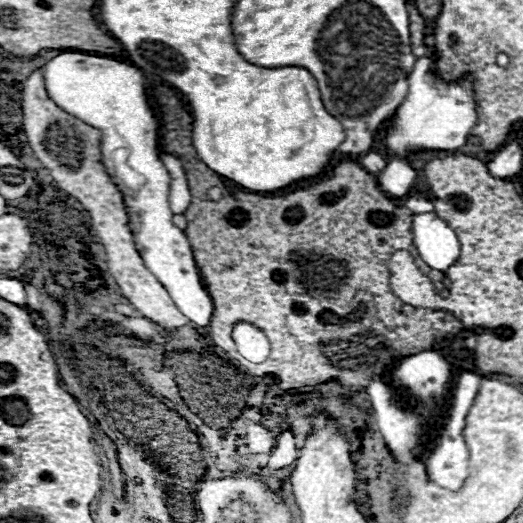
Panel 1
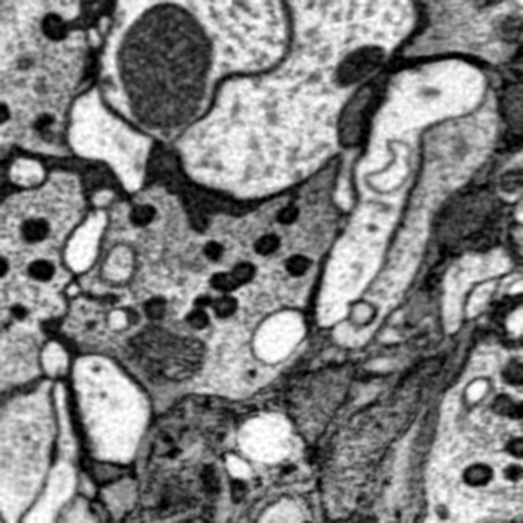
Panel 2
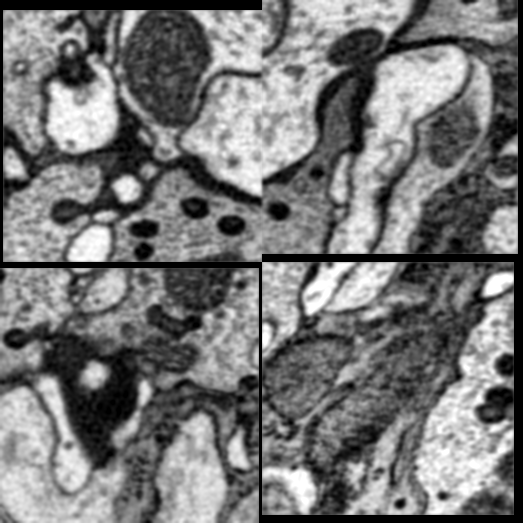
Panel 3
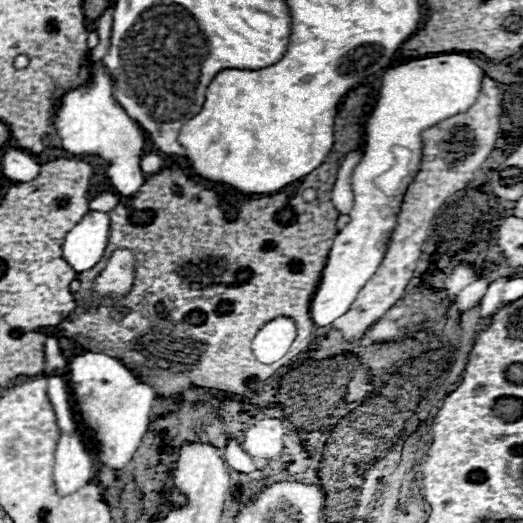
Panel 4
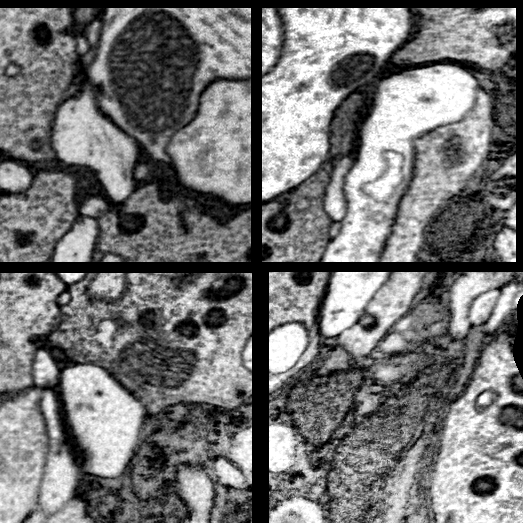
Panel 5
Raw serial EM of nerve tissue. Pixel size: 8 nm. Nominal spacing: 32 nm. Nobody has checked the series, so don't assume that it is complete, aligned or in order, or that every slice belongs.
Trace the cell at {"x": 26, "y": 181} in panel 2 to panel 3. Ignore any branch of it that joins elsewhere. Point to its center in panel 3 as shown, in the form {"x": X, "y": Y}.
{"x": 14, "y": 168}

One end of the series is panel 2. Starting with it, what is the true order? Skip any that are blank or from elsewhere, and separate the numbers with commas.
2, 5, 4, 1, 3

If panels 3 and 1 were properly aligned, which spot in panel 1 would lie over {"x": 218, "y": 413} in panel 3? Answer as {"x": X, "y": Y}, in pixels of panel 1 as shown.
{"x": 301, "y": 407}

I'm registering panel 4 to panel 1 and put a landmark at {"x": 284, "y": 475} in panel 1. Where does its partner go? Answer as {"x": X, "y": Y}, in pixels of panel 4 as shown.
{"x": 238, "y": 475}

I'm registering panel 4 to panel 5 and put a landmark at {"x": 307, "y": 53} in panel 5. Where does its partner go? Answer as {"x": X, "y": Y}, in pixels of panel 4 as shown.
{"x": 315, "y": 46}

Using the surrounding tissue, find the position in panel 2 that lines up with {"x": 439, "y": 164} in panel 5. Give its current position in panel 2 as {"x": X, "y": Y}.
{"x": 447, "y": 157}

